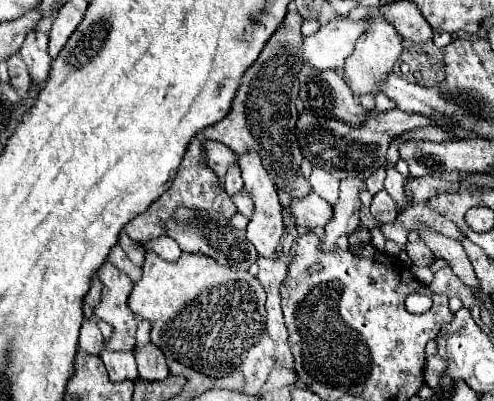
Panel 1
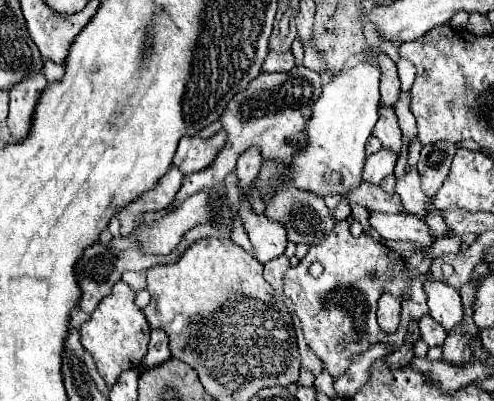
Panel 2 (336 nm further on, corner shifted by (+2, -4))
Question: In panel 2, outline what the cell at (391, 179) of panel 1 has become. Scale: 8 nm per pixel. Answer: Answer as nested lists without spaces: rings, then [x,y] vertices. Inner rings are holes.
[[[385,54],[379,56],[379,66],[383,70],[383,76],[381,76],[381,106],[389,106],[391,108],[399,100],[397,66]]]

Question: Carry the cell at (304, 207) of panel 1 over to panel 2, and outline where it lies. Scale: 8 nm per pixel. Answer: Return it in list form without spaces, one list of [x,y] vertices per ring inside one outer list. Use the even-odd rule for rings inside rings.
[[[369,214],[369,224],[377,230],[385,240],[415,240],[423,248],[431,244],[429,228],[423,220],[407,216],[407,214]]]

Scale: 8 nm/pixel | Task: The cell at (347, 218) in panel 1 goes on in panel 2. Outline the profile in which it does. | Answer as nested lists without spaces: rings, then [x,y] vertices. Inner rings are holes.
[[[383,148],[377,154],[367,156],[363,166],[363,182],[379,186],[385,176],[393,174],[395,162],[397,162],[397,156],[391,150],[383,150]]]

